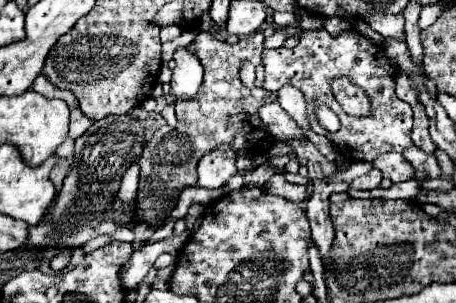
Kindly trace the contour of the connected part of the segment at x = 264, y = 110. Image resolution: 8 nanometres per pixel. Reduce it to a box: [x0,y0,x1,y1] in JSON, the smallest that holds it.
[259,103,307,141]

